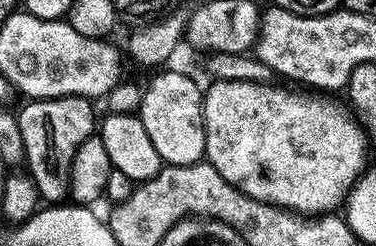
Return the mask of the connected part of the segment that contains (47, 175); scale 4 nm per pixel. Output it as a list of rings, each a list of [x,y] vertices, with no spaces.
[[[37,98],[35,100],[28,100],[23,103],[25,106],[18,110],[18,117],[20,120],[20,127],[22,128],[22,144],[24,145],[24,162],[26,163],[27,173],[32,175],[34,184],[38,188],[41,199],[48,204],[60,204],[69,197],[68,192],[68,177],[70,176],[70,164],[74,160],[74,152],[78,152],[78,144],[82,144],[82,140],[93,137],[94,131],[98,126],[98,114],[92,111],[93,103],[86,98]]]

